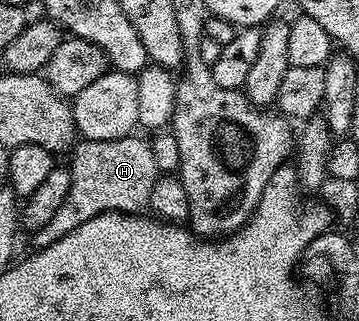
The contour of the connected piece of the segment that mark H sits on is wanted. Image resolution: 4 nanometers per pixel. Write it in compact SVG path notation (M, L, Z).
M139 137L121 140L84 138L74 143L70 151L71 162L69 161L69 196L65 196L65 204L61 204L61 209L54 214L53 220L49 220L45 228L34 231L36 247L42 248L61 240L61 236L69 236L73 228L81 228L81 224L85 224L85 220L93 220L93 216L109 212L137 214L148 209L153 184L161 175L153 160L150 141L146 137Z

